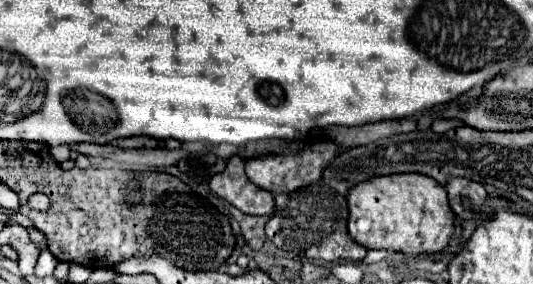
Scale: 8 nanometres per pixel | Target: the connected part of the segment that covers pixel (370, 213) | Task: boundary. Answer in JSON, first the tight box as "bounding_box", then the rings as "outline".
{"bounding_box":[349,174,455,256],"outline":[[[391,174],[357,184],[349,190],[349,236],[369,250],[401,252],[405,256],[429,256],[443,250],[455,232],[455,214],[449,206],[447,192],[433,178],[423,174]]]}

